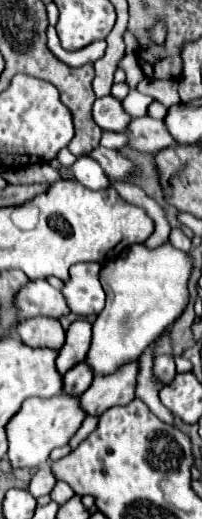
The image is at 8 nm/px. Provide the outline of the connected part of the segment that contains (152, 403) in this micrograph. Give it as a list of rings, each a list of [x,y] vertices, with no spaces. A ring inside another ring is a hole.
[[[149,346],[143,354],[141,354],[141,360],[139,360],[139,366],[141,366],[141,372],[139,372],[139,386],[137,386],[137,398],[141,398],[149,410],[165,424],[175,424],[175,418],[171,414],[171,410],[167,410],[161,400],[159,400],[159,390],[161,386],[151,382],[153,378],[153,346]]]

